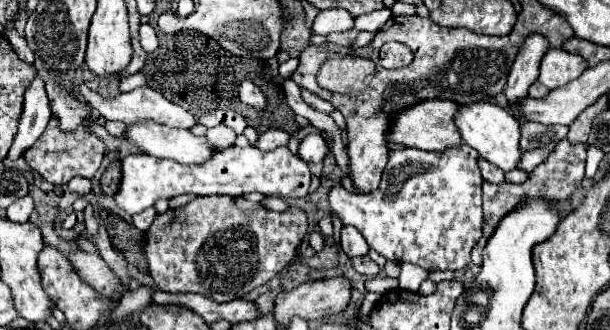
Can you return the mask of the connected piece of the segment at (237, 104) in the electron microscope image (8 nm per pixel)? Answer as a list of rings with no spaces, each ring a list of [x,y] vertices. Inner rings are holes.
[[[157,30],[157,36],[159,36],[159,48],[147,56],[147,62],[141,68],[141,74],[147,78],[149,88],[161,92],[169,102],[179,104],[193,114],[205,114],[217,108],[231,108],[239,112],[247,120],[247,124],[253,126],[259,134],[265,132],[265,128],[269,128],[271,124],[289,134],[297,132],[293,112],[283,102],[285,96],[281,86],[261,78],[265,62],[259,62],[253,58],[237,58],[229,54],[225,48],[221,48],[217,42],[213,42],[211,38],[199,32],[163,34],[161,30]],[[243,80],[251,80],[263,90],[267,98],[267,108],[263,112],[251,106],[245,106],[239,100],[239,84]]]

